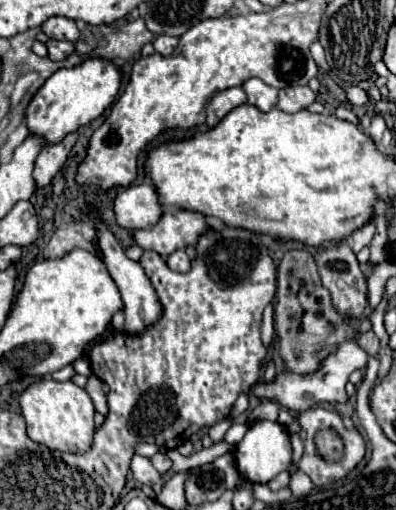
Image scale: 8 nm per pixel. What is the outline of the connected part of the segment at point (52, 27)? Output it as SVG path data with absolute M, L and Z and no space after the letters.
M51 17L49 21L45 21L41 25L41 31L49 39L65 39L71 43L75 43L79 39L79 29L77 29L75 21L67 19L67 17Z

